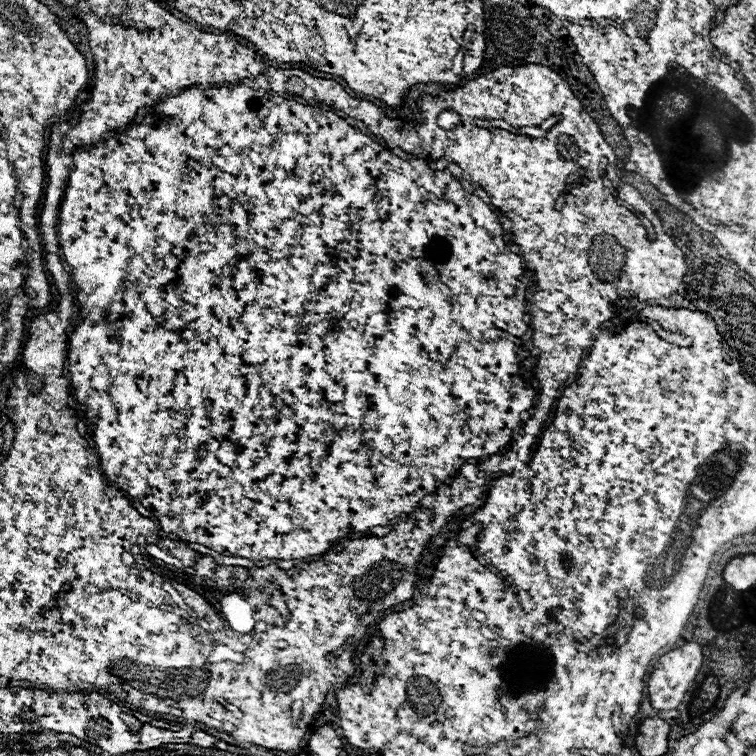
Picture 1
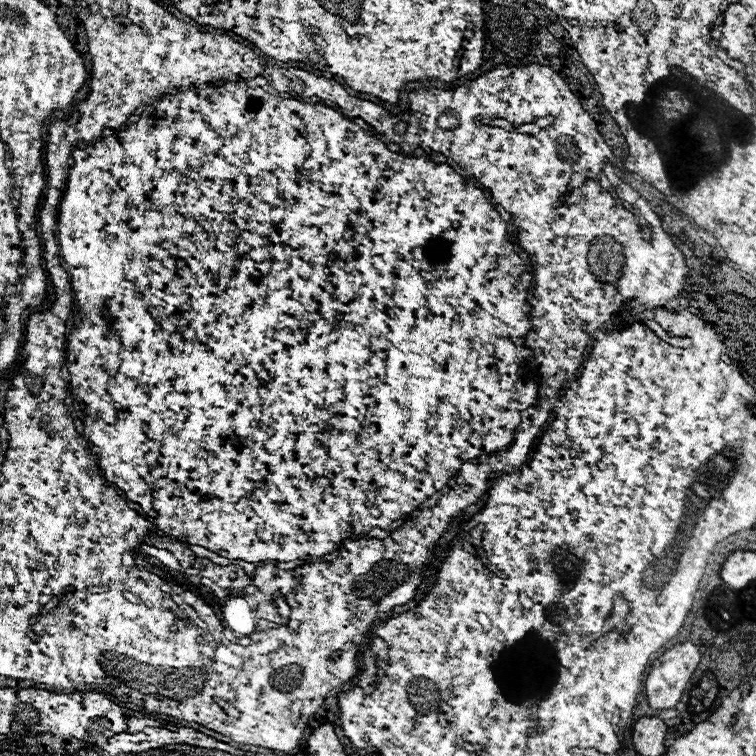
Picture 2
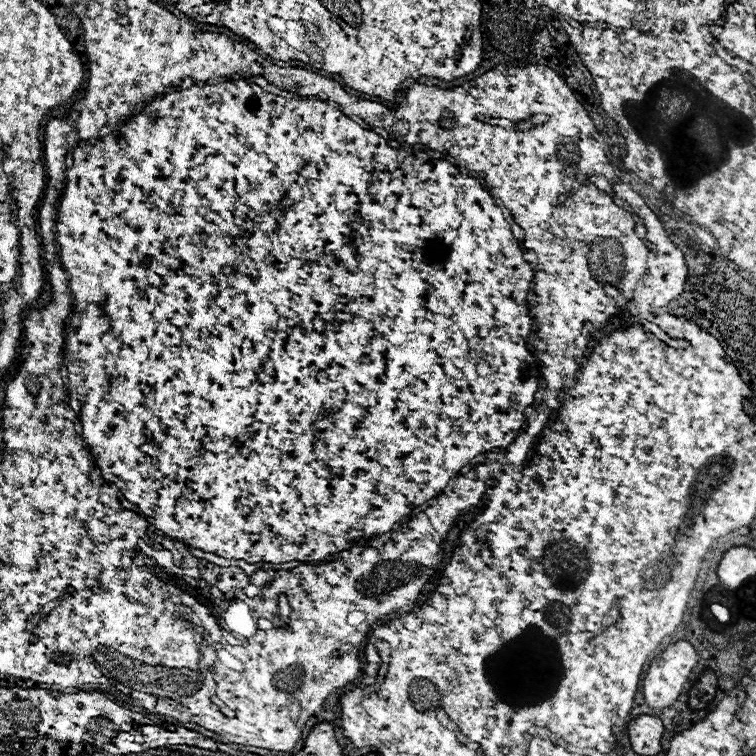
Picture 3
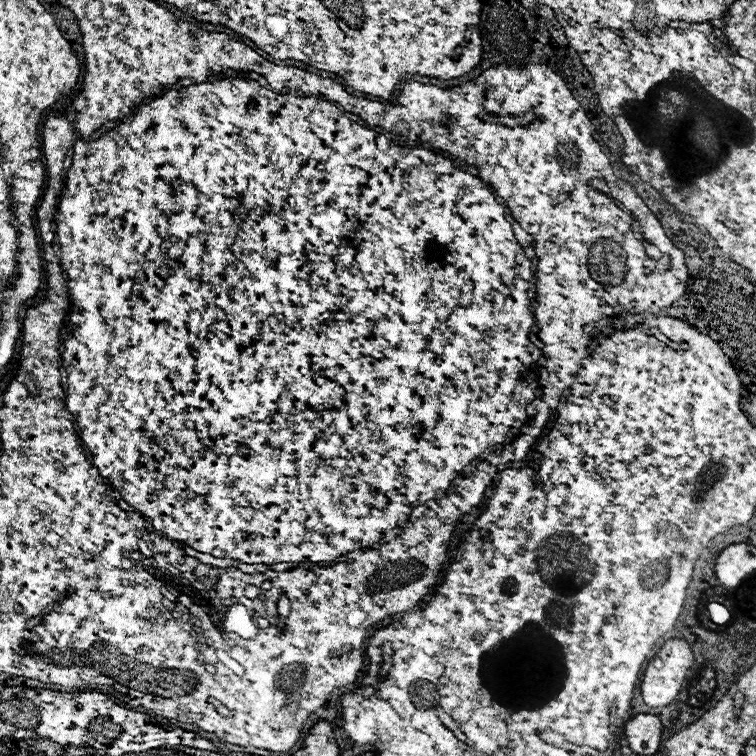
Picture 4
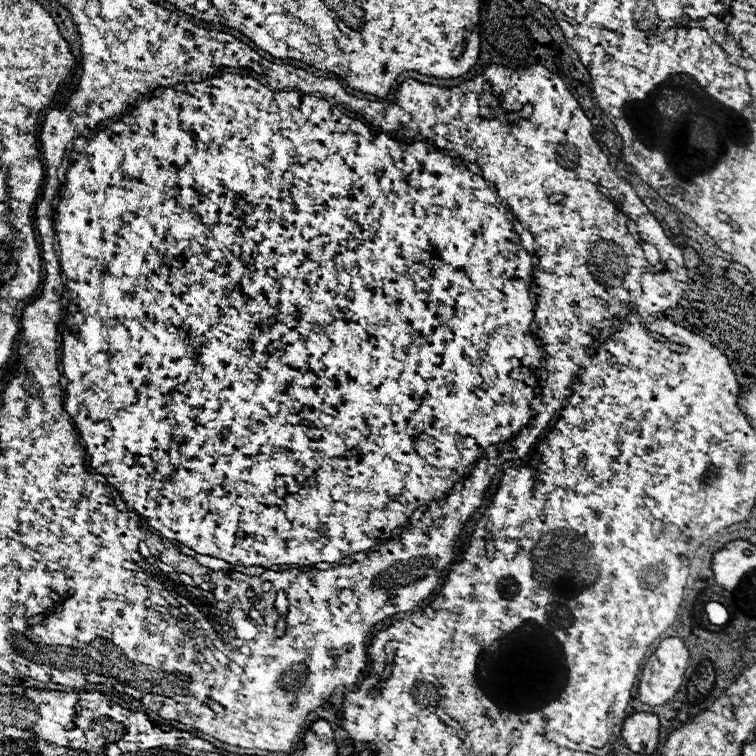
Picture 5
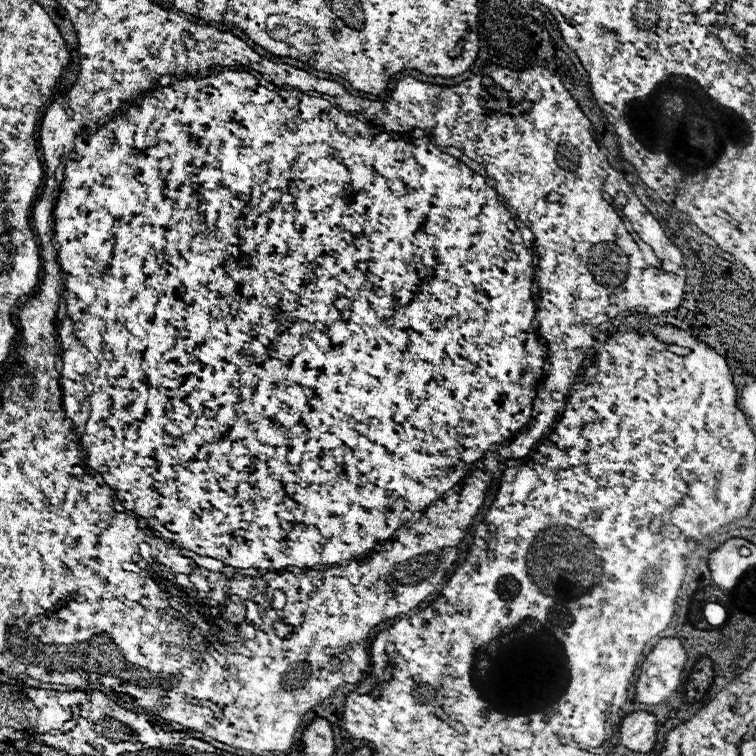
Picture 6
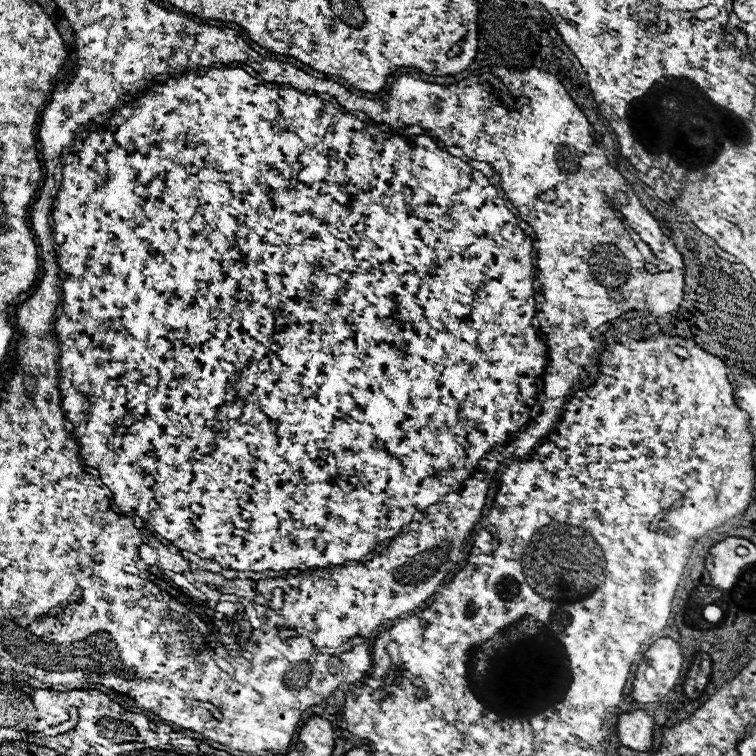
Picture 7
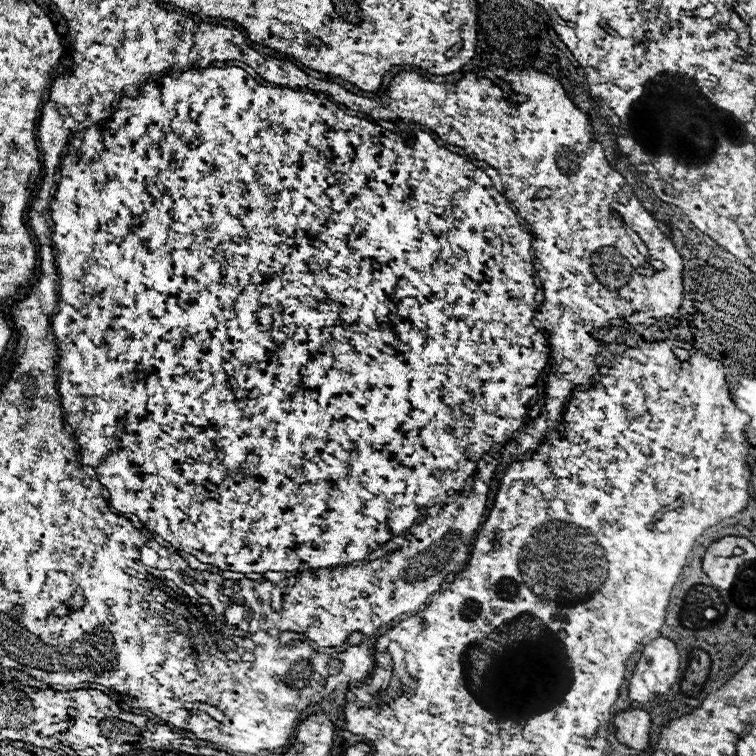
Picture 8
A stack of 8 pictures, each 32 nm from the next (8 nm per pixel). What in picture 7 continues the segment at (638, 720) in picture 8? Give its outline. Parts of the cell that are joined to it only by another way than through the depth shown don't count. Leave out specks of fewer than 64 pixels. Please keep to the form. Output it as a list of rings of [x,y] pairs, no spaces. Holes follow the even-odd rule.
[[[644,710],[624,712],[616,720],[618,740],[632,750],[648,752],[652,748],[652,730],[654,730],[654,720]]]

